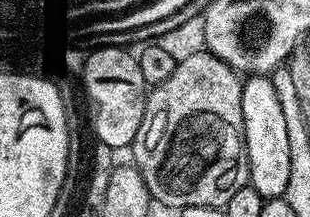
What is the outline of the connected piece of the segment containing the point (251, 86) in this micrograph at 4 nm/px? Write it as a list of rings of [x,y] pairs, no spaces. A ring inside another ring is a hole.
[[[250,75],[243,82],[242,124],[250,166],[249,186],[254,187],[265,200],[285,196],[288,176],[292,174],[292,157],[288,153],[288,125],[284,121],[284,109],[280,109],[276,97],[273,78]]]

